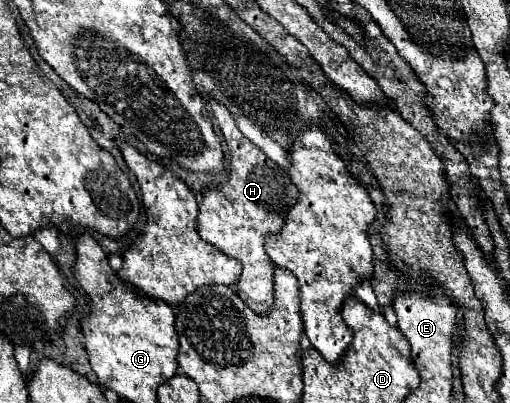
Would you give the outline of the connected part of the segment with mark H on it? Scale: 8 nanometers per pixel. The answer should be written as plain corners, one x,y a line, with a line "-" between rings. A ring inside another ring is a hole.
210,102
212,112
220,124
222,136
230,150
230,174
228,178
204,192
204,202
198,214
198,234
202,240
218,248
230,258
242,262
242,278
236,284
238,296
258,314
268,314
274,302
274,262
264,250
264,240
274,234
278,236
288,210
298,202
298,188
278,164
274,164
258,146
254,146
236,126
226,106

